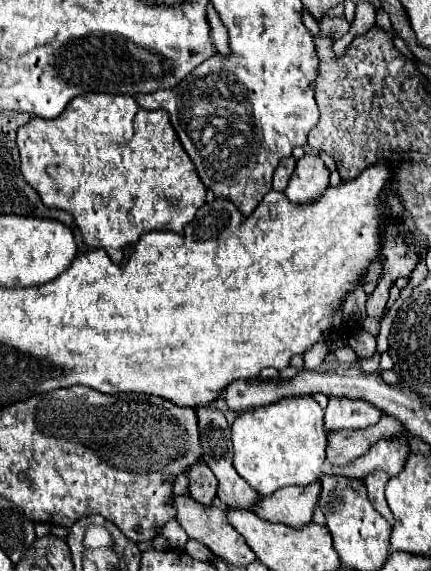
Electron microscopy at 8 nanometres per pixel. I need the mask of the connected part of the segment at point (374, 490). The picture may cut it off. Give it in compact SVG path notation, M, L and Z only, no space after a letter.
M369 474L369 476L365 478L365 488L367 488L367 496L369 496L373 508L393 526L393 524L395 524L395 522L393 522L393 514L391 514L387 502L385 502L385 494L383 494L387 480L389 480L387 474Z

